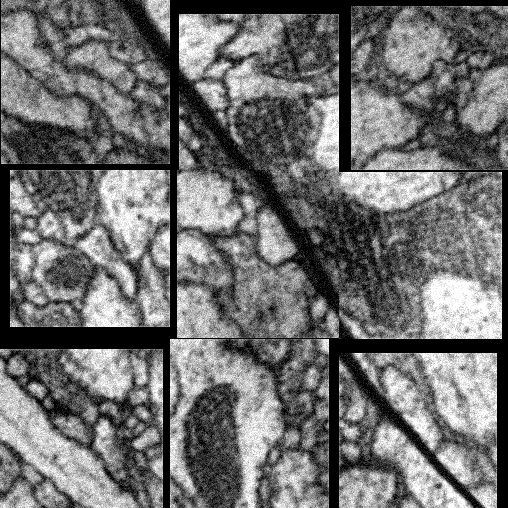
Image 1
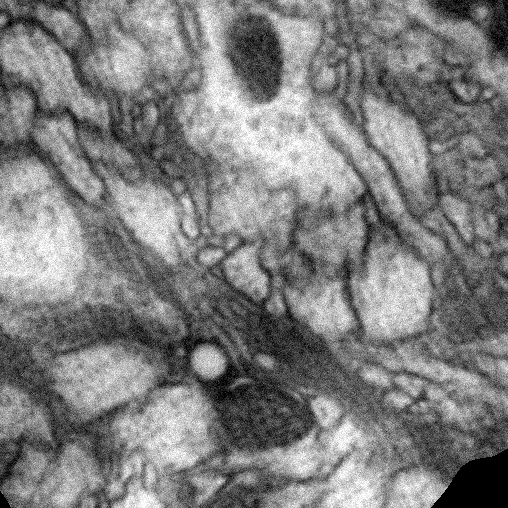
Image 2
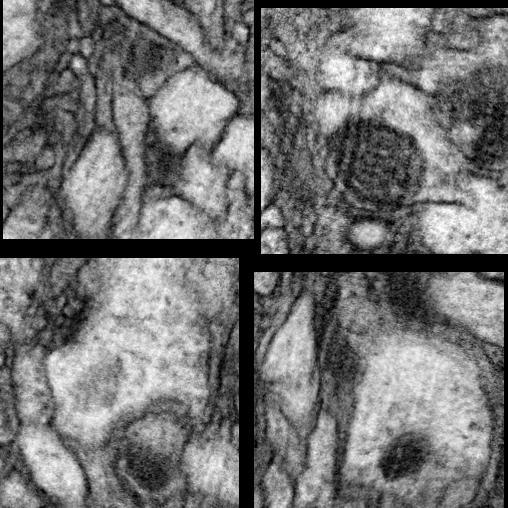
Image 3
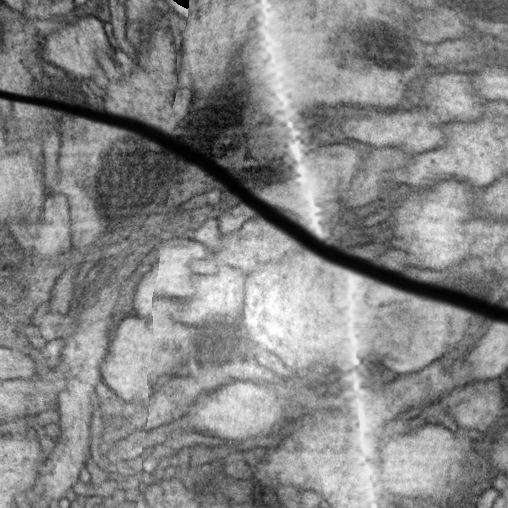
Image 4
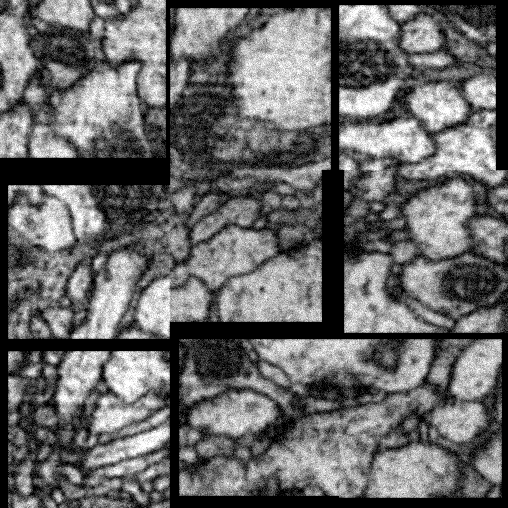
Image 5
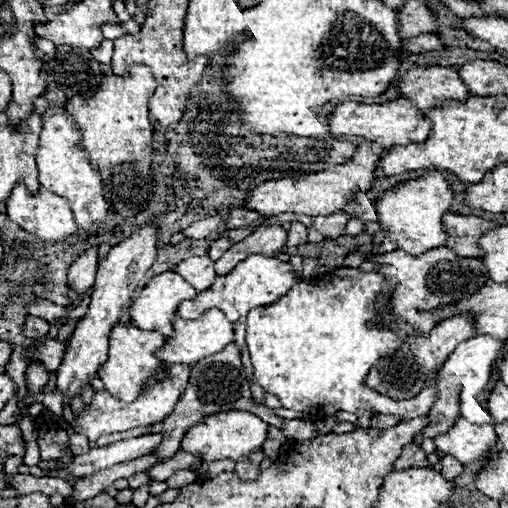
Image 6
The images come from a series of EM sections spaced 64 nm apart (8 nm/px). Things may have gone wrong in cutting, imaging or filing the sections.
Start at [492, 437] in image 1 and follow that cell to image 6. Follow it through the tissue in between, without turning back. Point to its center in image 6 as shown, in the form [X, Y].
[301, 48]

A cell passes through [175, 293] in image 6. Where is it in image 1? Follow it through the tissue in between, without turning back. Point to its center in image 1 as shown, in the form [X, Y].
[202, 201]

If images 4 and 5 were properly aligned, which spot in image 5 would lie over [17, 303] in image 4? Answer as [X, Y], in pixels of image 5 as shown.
[31, 298]

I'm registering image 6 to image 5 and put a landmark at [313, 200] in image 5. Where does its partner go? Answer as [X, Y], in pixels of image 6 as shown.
[338, 231]

